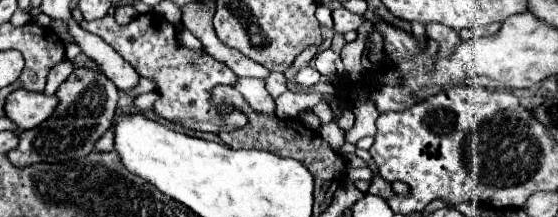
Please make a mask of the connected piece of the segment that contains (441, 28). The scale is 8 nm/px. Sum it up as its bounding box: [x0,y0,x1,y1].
[425,23,461,55]

